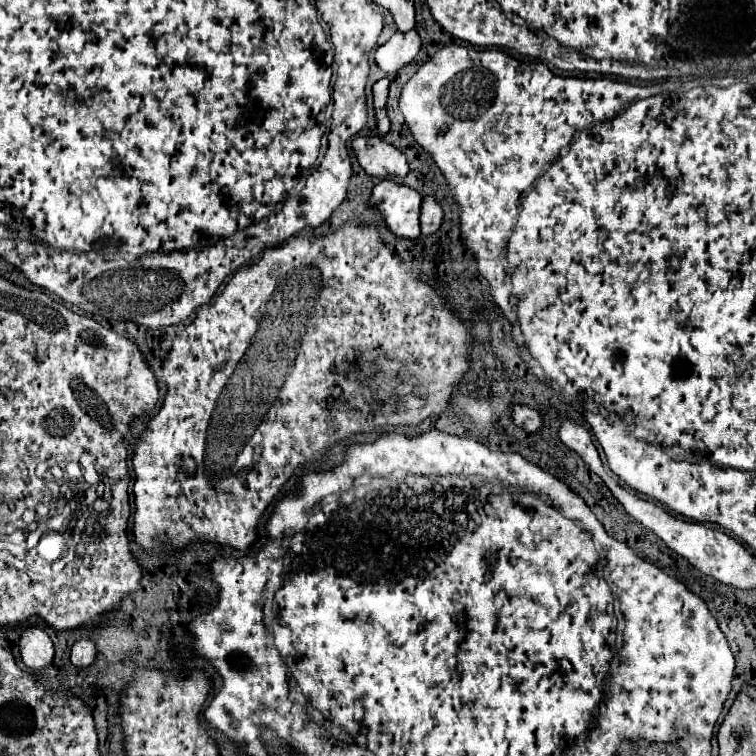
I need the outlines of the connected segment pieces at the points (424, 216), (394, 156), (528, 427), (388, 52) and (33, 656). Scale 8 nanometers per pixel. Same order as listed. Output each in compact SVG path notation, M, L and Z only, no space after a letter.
M425 197L421 205L421 233L431 235L435 233L443 223L443 209L435 201L435 197Z
M357 137L353 141L353 151L359 165L369 175L379 175L383 179L405 177L409 171L407 157L391 143L381 137Z
M515 405L515 409L513 409L513 421L521 429L525 429L527 433L537 433L543 427L541 415L535 409L525 407L525 405Z
M397 31L387 43L377 47L375 51L375 61L385 73L395 73L407 63L411 63L421 49L421 39L417 31L407 31L401 33Z
M35 623L23 629L19 637L19 649L21 649L21 661L31 671L41 671L53 663L53 643L47 631Z

